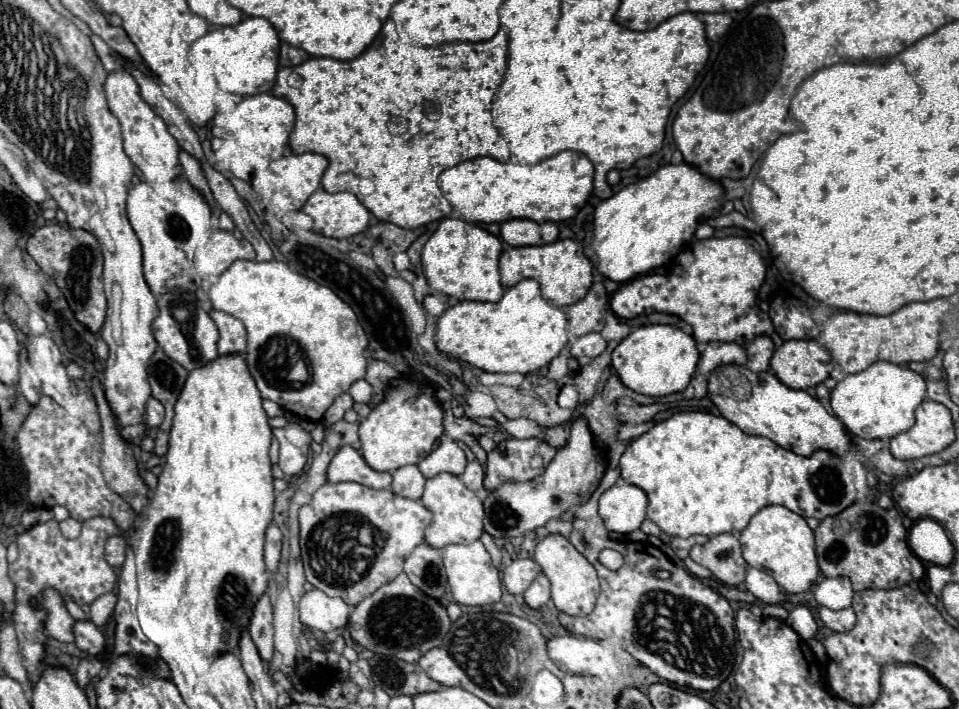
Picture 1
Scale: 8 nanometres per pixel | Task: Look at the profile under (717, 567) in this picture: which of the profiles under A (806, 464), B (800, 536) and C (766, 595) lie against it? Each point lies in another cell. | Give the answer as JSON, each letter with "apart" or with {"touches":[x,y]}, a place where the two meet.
{"A":{"touches":[723,532]},"B":{"touches":[741,551]},"C":{"touches":[745,576]}}

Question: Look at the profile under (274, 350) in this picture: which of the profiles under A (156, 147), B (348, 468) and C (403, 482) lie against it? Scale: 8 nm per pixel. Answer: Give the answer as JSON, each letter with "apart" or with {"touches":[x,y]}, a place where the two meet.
{"A":"apart","B":"apart","C":"apart"}

